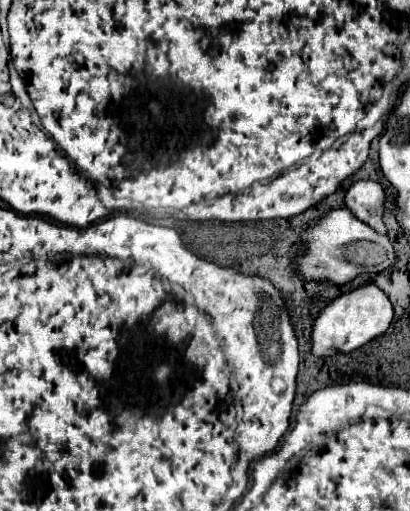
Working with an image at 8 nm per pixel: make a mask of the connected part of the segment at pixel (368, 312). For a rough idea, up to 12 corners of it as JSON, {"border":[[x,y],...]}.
{"border":[[364,284],[318,312],[318,358],[348,354],[384,334],[388,296]]}

